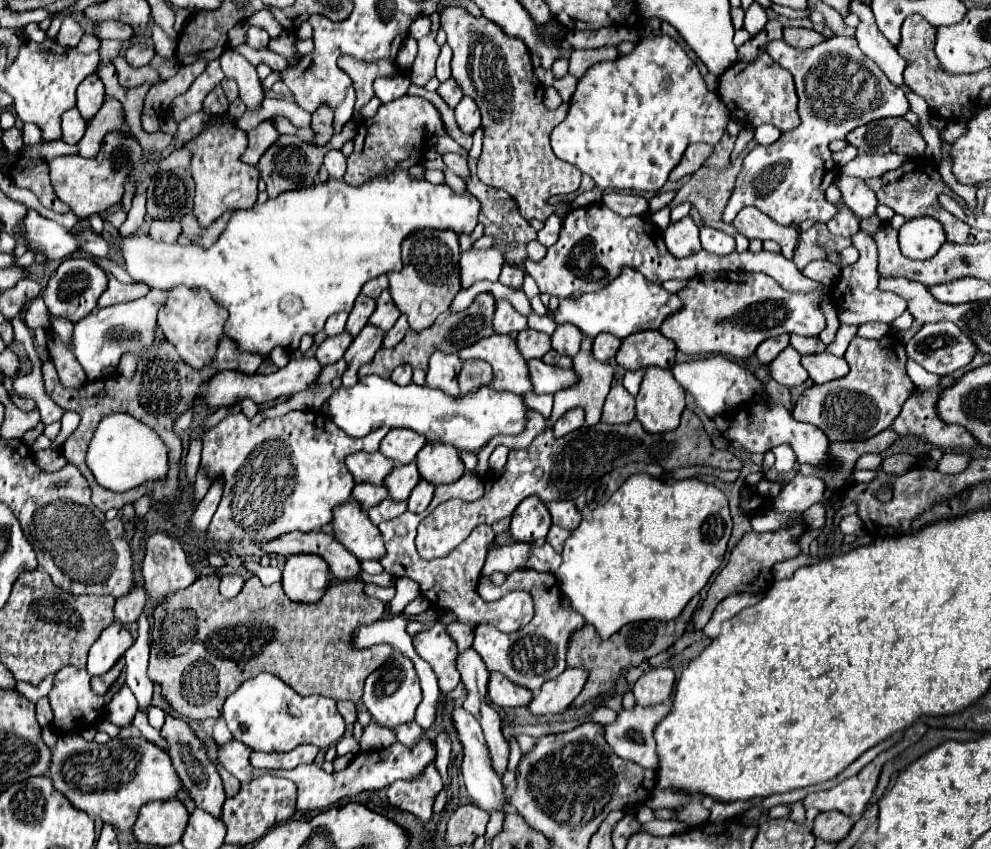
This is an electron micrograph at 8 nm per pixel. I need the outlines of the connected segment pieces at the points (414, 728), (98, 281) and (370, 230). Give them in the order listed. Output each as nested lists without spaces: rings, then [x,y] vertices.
[[[415,721],[405,723],[405,725],[397,725],[397,727],[393,727],[393,731],[397,735],[397,741],[401,741],[405,745],[413,745],[413,741],[421,741],[421,737],[425,733]]]
[[[71,257],[65,259],[55,275],[49,279],[49,285],[43,293],[45,305],[47,309],[57,315],[57,317],[67,317],[69,321],[79,321],[81,317],[87,317],[95,307],[97,307],[97,299],[101,297],[101,293],[107,289],[107,273],[97,267],[91,259],[81,259],[81,257]]]
[[[395,169],[393,173],[389,175],[377,175],[369,181],[365,181],[363,185],[359,187],[353,187],[353,185],[347,185],[345,181],[337,181],[337,179],[329,179],[327,183],[313,183],[311,187],[303,187],[303,189],[295,189],[295,191],[285,191],[281,193],[279,197],[275,199],[267,199],[263,205],[255,205],[253,209],[247,209],[247,211],[237,211],[231,215],[225,231],[219,235],[219,239],[209,247],[209,249],[201,249],[199,245],[179,245],[179,243],[173,243],[173,245],[167,245],[167,243],[159,243],[159,241],[153,241],[149,235],[145,233],[135,233],[133,237],[123,237],[119,235],[117,239],[111,239],[111,245],[113,249],[121,255],[123,263],[125,263],[125,269],[127,273],[139,281],[139,283],[145,283],[149,285],[151,289],[169,289],[173,285],[185,285],[185,287],[203,287],[207,289],[227,311],[229,311],[229,319],[225,321],[225,335],[229,339],[233,339],[237,343],[237,349],[241,351],[247,351],[247,353],[257,353],[261,357],[269,357],[269,353],[275,349],[275,347],[283,347],[283,349],[289,349],[293,345],[293,349],[299,347],[299,341],[303,335],[315,335],[323,329],[325,321],[329,315],[333,313],[339,313],[339,311],[351,311],[353,309],[353,303],[357,299],[357,295],[361,293],[363,285],[379,275],[385,275],[389,271],[401,271],[401,243],[421,231],[421,229],[451,229],[455,231],[457,235],[461,233],[473,233],[473,229],[477,227],[477,217],[479,217],[479,201],[471,195],[471,193],[455,193],[451,187],[447,187],[445,183],[441,185],[433,185],[433,183],[427,183],[423,179],[415,179],[409,175],[407,169]]]

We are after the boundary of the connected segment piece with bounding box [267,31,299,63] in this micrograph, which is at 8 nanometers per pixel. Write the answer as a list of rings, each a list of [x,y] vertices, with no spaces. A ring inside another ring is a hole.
[[[281,33],[277,39],[271,39],[269,41],[269,45],[267,45],[271,51],[275,51],[275,53],[279,53],[279,55],[285,55],[285,57],[289,57],[289,59],[293,59],[293,63],[297,63],[297,53],[295,53],[295,39],[293,39],[293,35],[289,35],[289,33]]]

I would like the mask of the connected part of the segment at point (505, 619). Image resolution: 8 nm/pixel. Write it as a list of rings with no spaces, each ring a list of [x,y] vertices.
[[[405,511],[403,515],[391,519],[391,521],[383,521],[379,525],[379,531],[383,535],[385,541],[385,557],[379,559],[379,563],[383,565],[383,571],[393,575],[393,577],[409,577],[419,585],[419,591],[425,599],[431,601],[431,607],[439,609],[439,611],[451,611],[455,613],[461,621],[471,623],[473,627],[479,623],[491,623],[493,627],[511,633],[517,631],[521,627],[525,627],[533,615],[535,615],[535,607],[533,607],[533,599],[529,593],[517,589],[507,593],[505,597],[501,597],[499,601],[487,603],[483,601],[477,591],[477,579],[481,575],[487,551],[491,547],[491,543],[495,541],[495,533],[493,529],[489,529],[487,524],[479,525],[479,529],[475,529],[471,533],[471,537],[467,537],[451,555],[443,557],[443,559],[433,559],[433,561],[425,561],[419,557],[417,549],[415,549],[415,529],[419,525],[421,519],[425,519],[425,513],[409,513]]]

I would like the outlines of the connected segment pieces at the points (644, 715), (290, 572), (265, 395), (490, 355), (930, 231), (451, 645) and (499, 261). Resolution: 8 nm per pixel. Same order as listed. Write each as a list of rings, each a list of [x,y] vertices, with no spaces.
[[[635,705],[631,711],[621,709],[617,719],[603,725],[605,739],[617,757],[633,761],[641,767],[657,767],[657,755],[653,745],[653,725],[669,713],[667,705]]]
[[[291,555],[283,567],[283,591],[291,601],[313,603],[323,597],[331,573],[317,555]]]
[[[293,357],[289,361],[287,367],[279,369],[277,373],[271,375],[253,375],[253,377],[245,377],[241,373],[235,371],[223,371],[219,375],[215,375],[205,387],[203,387],[203,403],[207,403],[211,409],[219,409],[225,405],[231,405],[233,401],[241,401],[241,399],[253,399],[257,405],[261,403],[269,403],[269,401],[277,401],[277,399],[289,399],[291,395],[299,393],[299,391],[307,391],[311,385],[317,383],[319,375],[321,375],[321,363],[315,357]]]
[[[491,335],[477,345],[459,351],[461,359],[483,359],[493,367],[493,387],[497,391],[509,393],[529,393],[533,391],[527,361],[517,349],[517,343],[509,335]]]
[[[931,217],[909,219],[899,229],[899,247],[909,259],[931,259],[945,241],[941,223]]]
[[[437,621],[431,629],[413,635],[413,647],[417,655],[425,659],[435,671],[441,693],[449,693],[459,685],[459,671],[457,671],[459,651],[443,623]]]
[[[471,249],[461,255],[461,285],[471,287],[475,281],[497,281],[501,267],[505,263],[503,251],[491,249]]]

